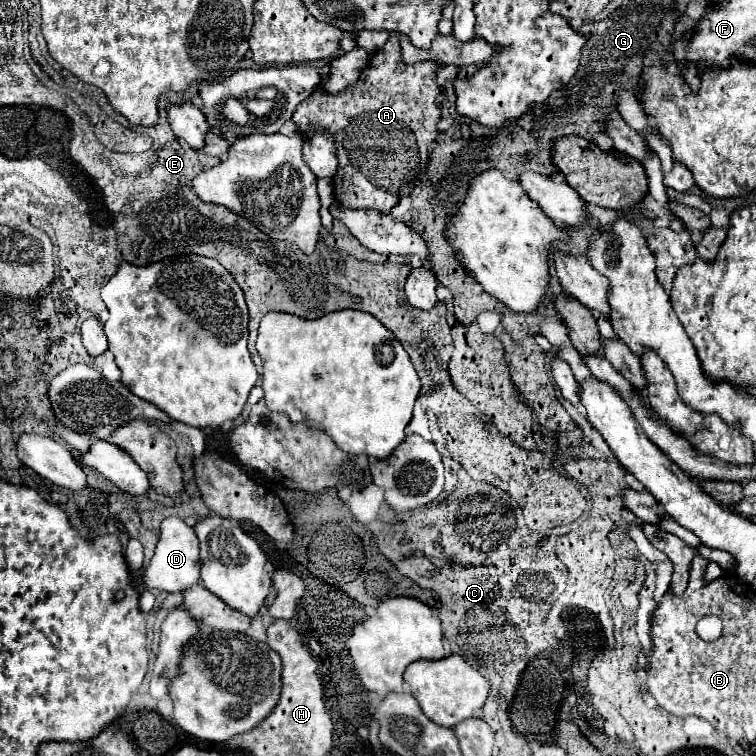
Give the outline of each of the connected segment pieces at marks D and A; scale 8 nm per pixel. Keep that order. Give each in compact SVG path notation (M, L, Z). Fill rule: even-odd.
M170 516L162 522L160 540L156 546L156 554L150 566L144 572L146 588L156 588L162 592L182 592L200 580L200 560L198 560L198 538L194 528L190 528L182 518Z
M392 32L390 40L370 56L368 66L354 86L336 96L316 90L294 110L292 120L298 124L302 138L314 134L314 122L320 122L320 126L336 136L338 172L332 182L340 206L390 214L402 196L410 196L412 186L408 184L408 166L426 166L430 146L440 134L436 126L442 118L442 110L436 104L436 98L442 92L436 84L438 68L440 64L432 60L406 64L402 60L398 34ZM314 110L328 112L318 112L316 120Z

